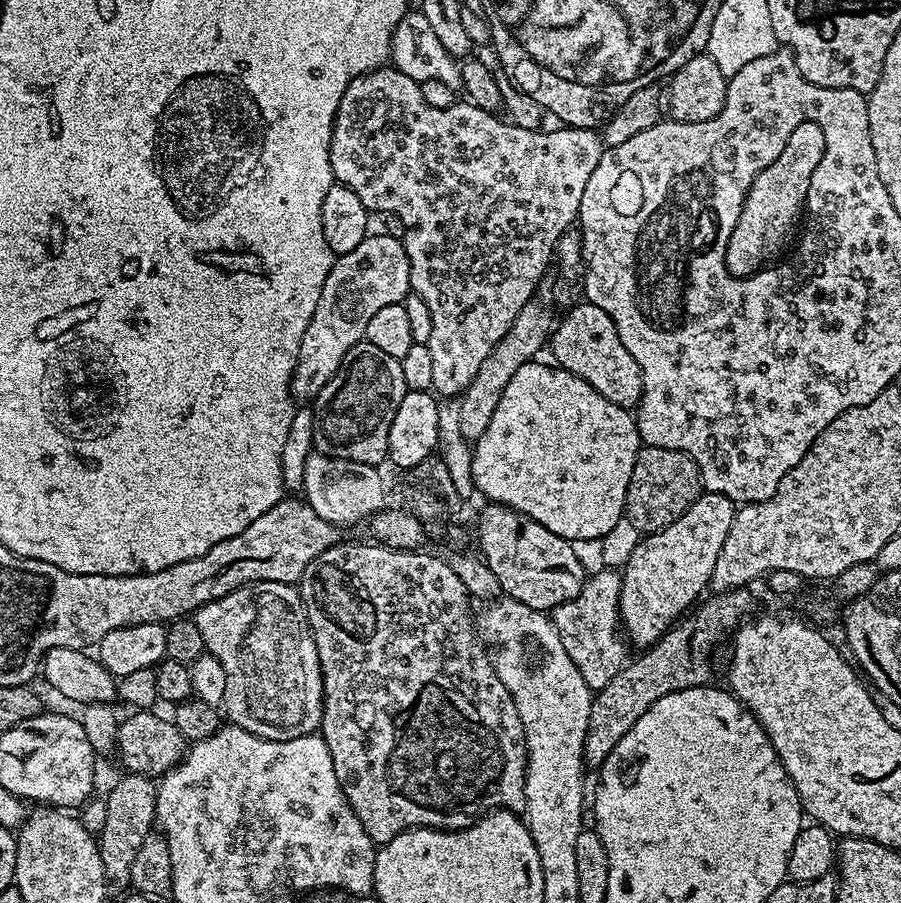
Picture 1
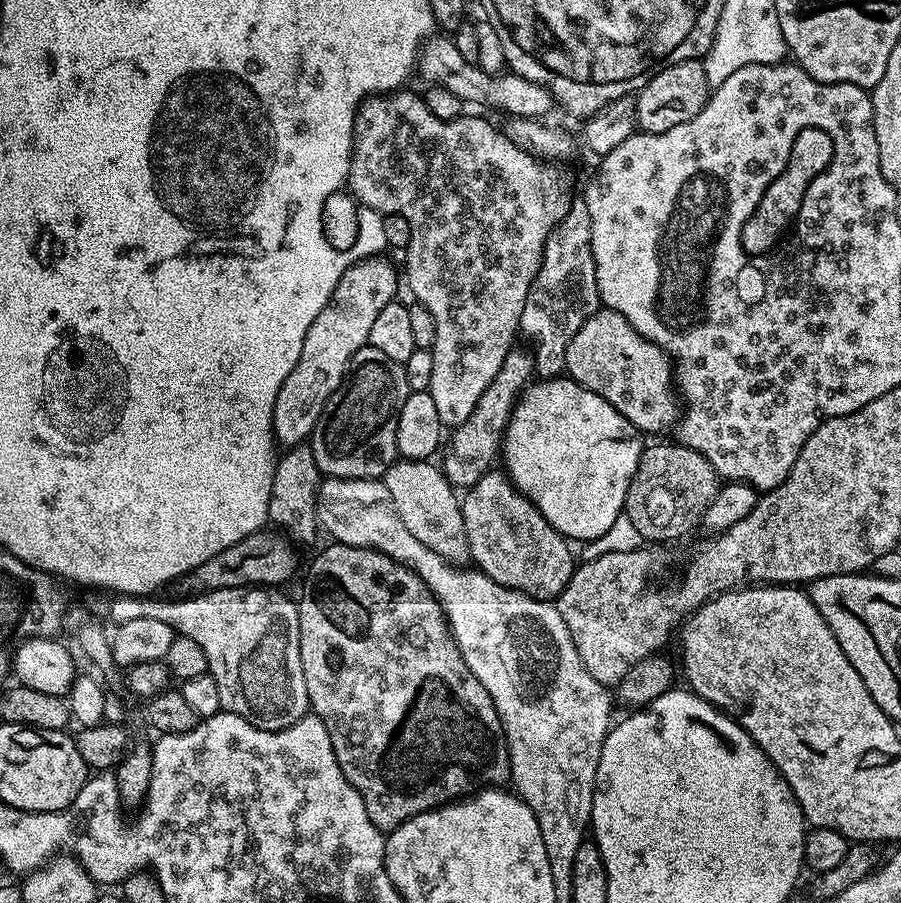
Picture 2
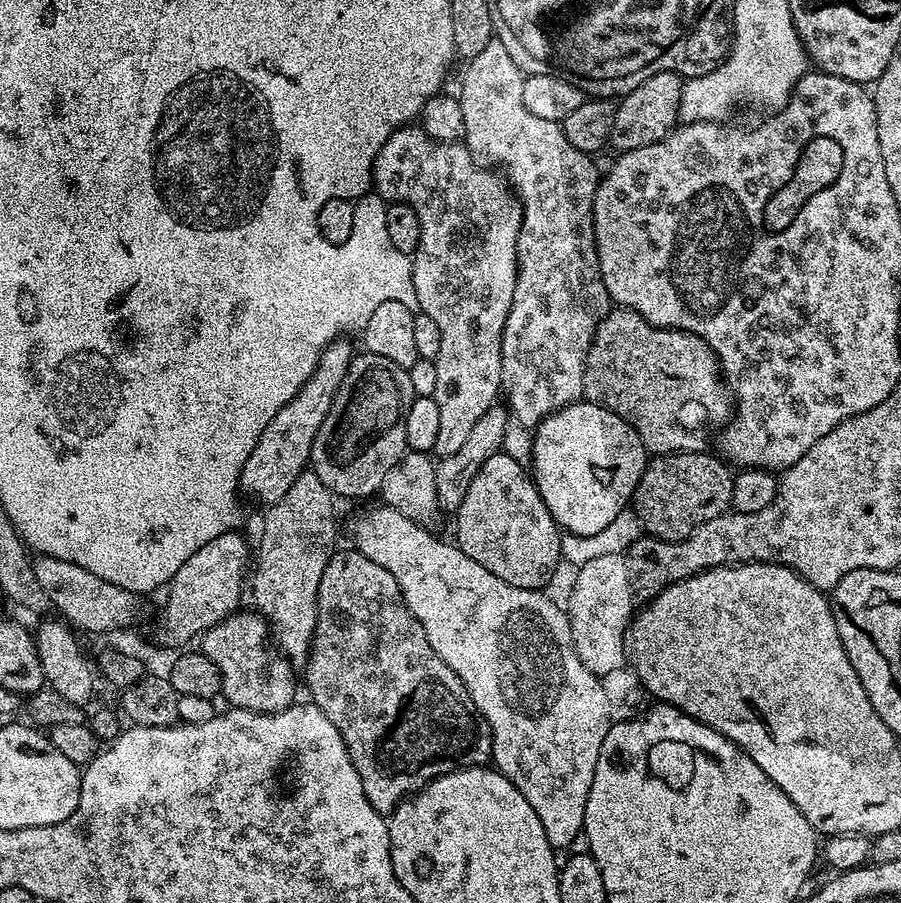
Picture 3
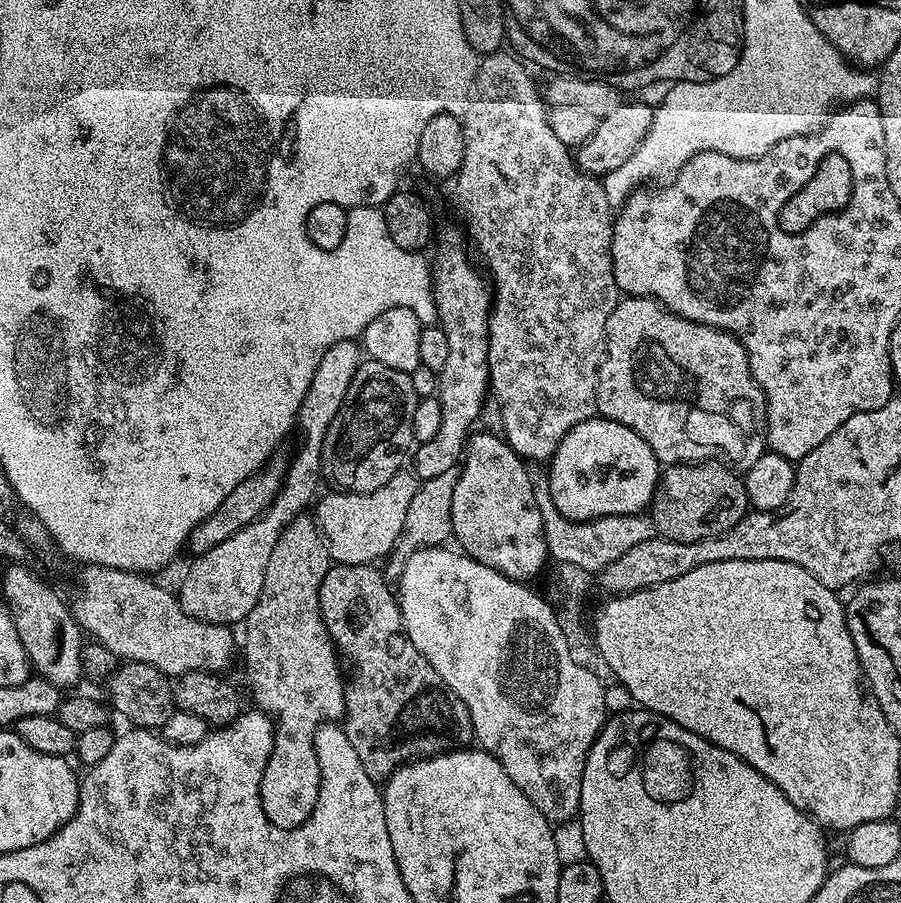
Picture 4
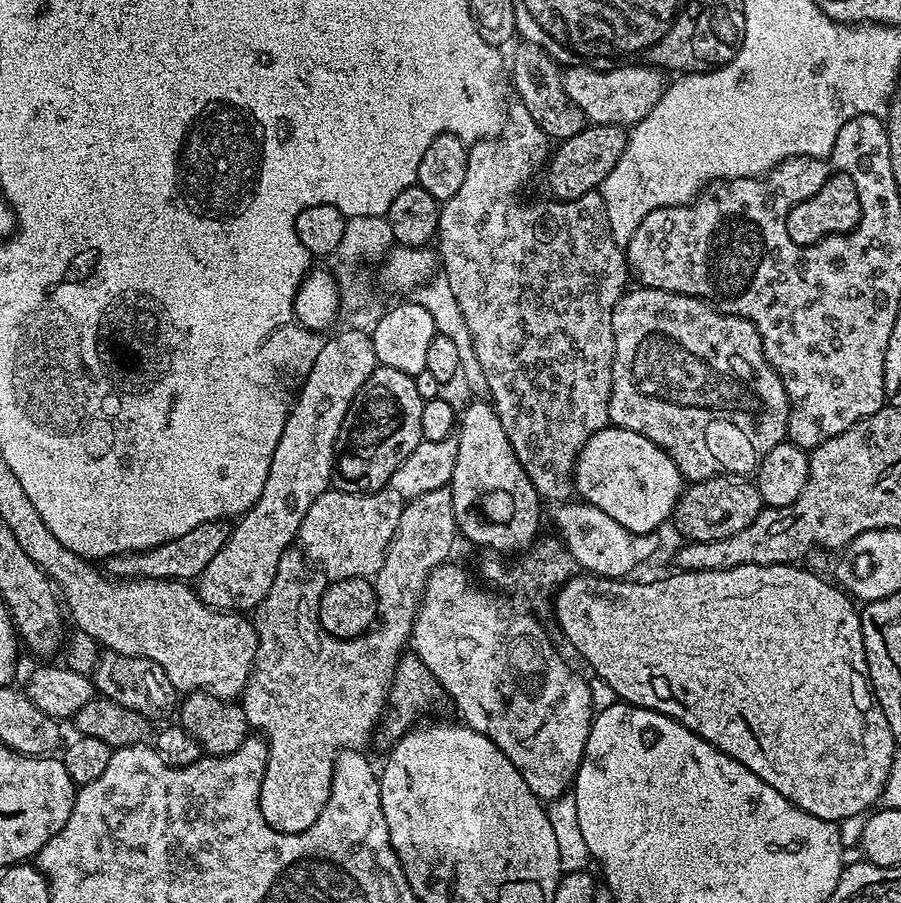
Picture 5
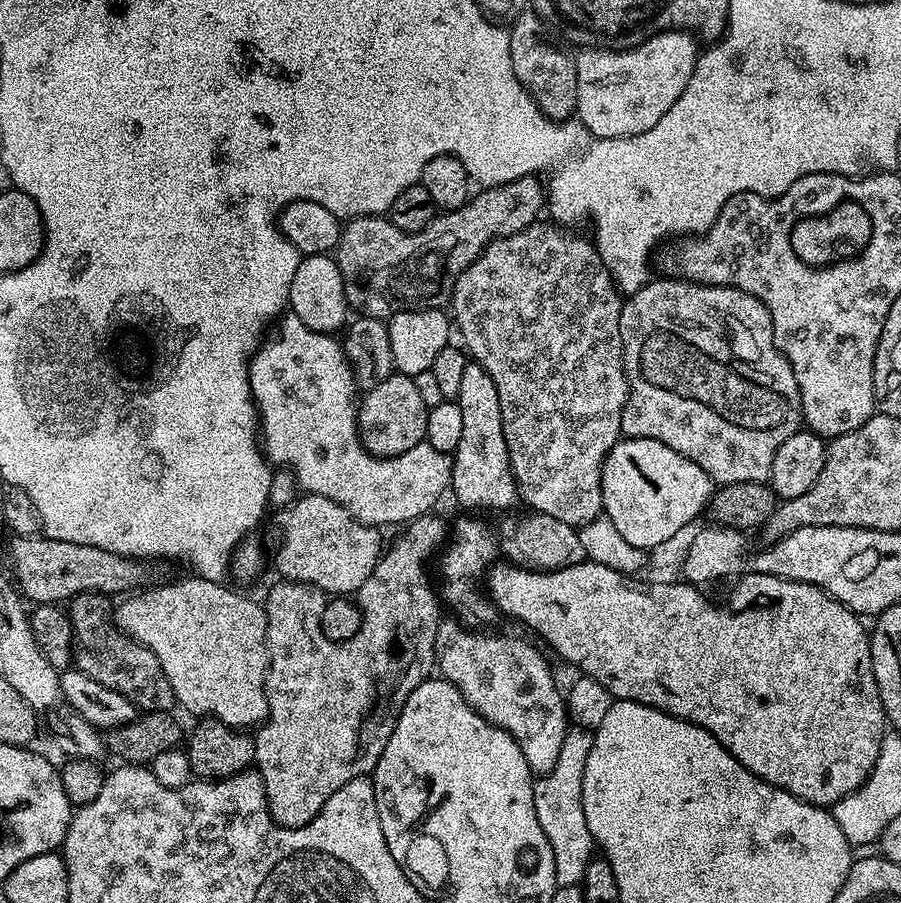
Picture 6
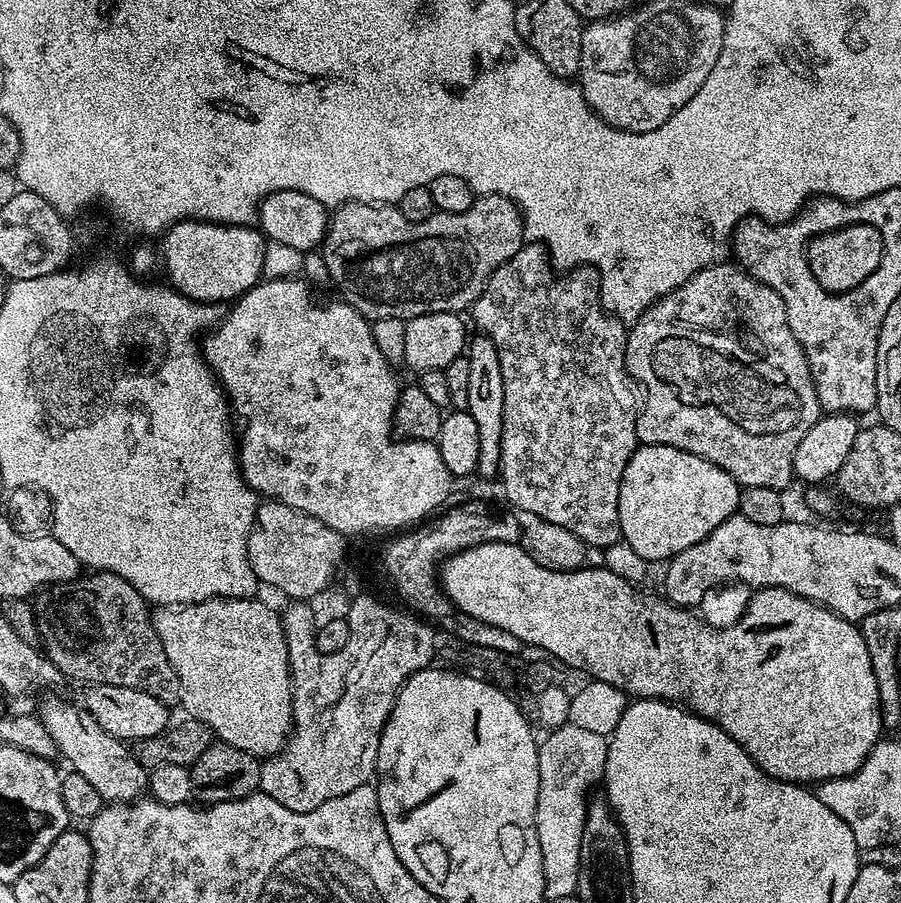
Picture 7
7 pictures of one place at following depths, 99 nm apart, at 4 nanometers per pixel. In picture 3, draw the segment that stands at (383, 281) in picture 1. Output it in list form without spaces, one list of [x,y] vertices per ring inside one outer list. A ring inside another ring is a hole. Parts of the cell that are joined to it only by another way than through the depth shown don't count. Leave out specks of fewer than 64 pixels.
[[[337,338],[326,345],[323,354],[320,355],[318,366],[304,385],[270,418],[270,426],[262,430],[262,438],[254,446],[250,458],[246,458],[246,466],[240,471],[238,485],[241,493],[249,492],[256,500],[261,500],[264,506],[277,504],[303,473],[312,459],[312,447],[314,438],[318,438],[318,430],[334,402],[334,394],[338,394],[338,386],[346,378],[346,370],[350,366],[354,349],[347,344],[347,339]]]

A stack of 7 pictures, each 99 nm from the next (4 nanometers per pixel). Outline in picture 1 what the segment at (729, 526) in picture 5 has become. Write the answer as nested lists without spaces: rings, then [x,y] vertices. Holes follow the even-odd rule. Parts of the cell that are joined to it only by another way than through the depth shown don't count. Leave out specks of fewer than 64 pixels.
[[[641,447],[626,490],[624,516],[641,534],[657,532],[674,522],[694,503],[702,491],[700,471],[692,456],[678,450]]]

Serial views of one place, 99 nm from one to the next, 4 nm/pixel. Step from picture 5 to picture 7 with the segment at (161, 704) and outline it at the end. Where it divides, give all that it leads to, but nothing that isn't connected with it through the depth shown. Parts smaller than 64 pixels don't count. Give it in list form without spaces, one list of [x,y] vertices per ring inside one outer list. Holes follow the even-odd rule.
[[[92,570],[88,574],[81,574],[65,584],[54,584],[34,597],[38,640],[40,644],[44,643],[47,659],[60,671],[61,677],[81,680],[81,685],[126,686],[130,690],[142,690],[163,704],[179,705],[178,674],[174,666],[170,666],[166,650],[162,650],[162,638],[158,638],[152,625],[148,601],[132,583],[118,574],[103,570]]]

